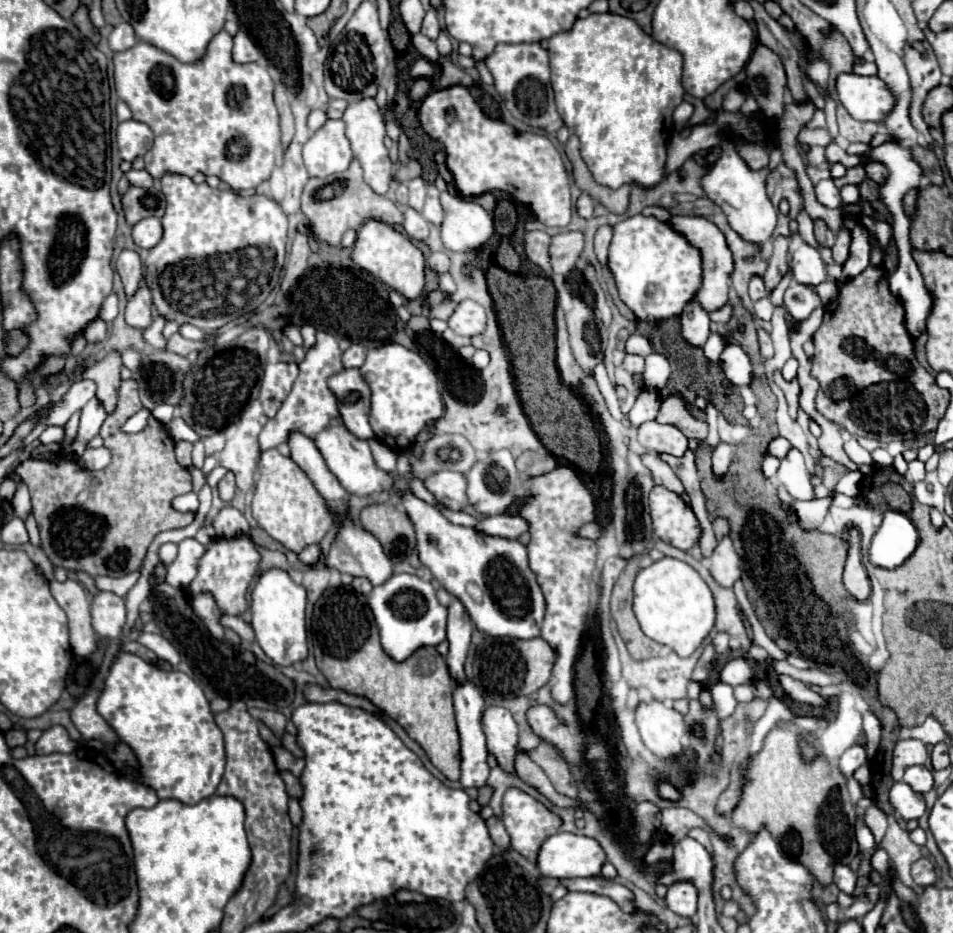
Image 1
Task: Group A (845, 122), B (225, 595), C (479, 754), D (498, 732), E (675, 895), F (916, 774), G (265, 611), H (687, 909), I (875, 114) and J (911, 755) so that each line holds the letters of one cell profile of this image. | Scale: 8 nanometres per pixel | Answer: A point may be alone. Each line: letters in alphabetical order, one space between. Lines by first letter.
A
B
C
D
E H
F
G
I
J

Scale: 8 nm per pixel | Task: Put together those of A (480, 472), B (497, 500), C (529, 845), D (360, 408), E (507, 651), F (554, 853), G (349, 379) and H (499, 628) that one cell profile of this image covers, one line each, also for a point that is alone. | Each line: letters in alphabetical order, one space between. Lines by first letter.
A B
C
D G
E
F
H

